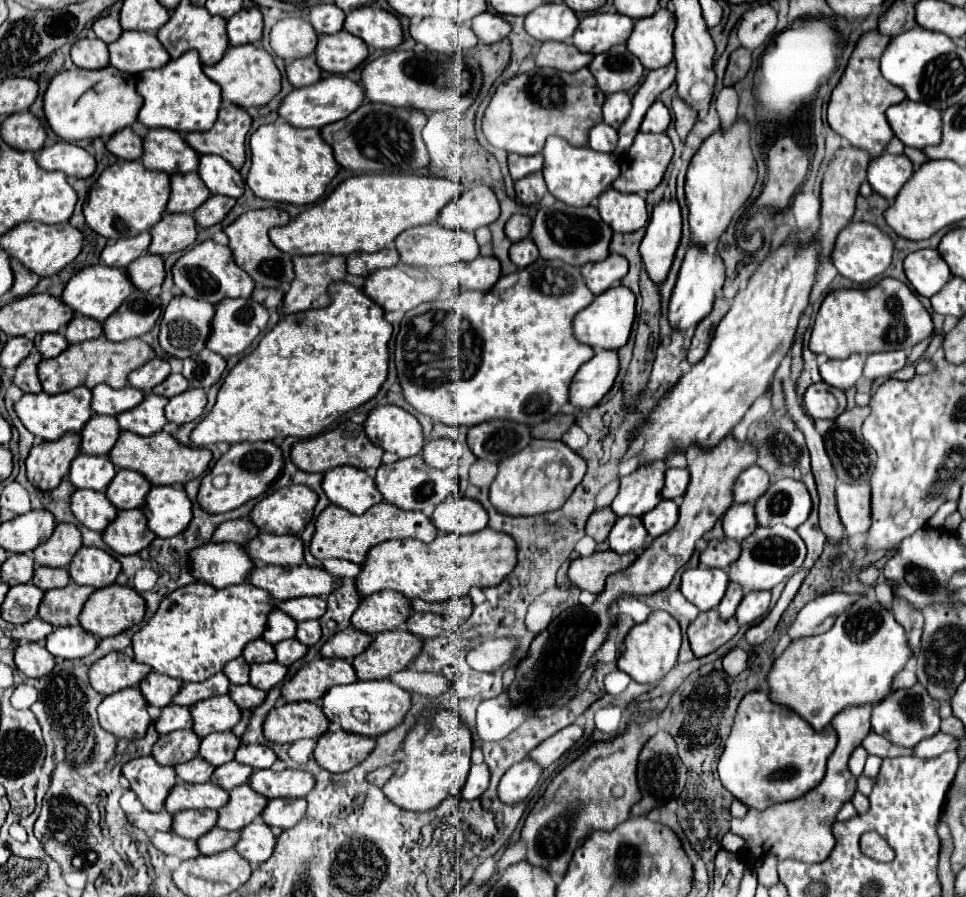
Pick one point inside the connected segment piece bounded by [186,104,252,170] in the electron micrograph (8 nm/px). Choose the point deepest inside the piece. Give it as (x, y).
(227, 138)

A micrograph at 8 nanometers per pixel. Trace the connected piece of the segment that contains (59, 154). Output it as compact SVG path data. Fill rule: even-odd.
M56 142L36 154L44 170L60 170L72 178L88 178L96 170L96 160L84 148L70 142Z

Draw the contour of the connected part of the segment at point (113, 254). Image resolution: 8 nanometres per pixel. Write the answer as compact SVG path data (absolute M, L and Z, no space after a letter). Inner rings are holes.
M142 232L140 236L124 238L120 242L110 242L102 250L100 262L104 262L106 266L114 266L114 268L124 270L132 260L136 260L138 256L142 256L146 252L148 244L150 244L150 234L148 232Z

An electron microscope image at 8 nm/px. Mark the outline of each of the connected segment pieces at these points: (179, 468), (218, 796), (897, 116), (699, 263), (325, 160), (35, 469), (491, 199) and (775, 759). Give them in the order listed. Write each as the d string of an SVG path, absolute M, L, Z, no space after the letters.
M122 430L120 440L108 452L108 458L112 460L112 464L116 468L136 470L136 472L144 474L150 484L160 486L160 484L186 484L186 482L202 476L212 460L212 452L206 448L182 446L164 430L156 432L152 436L138 436L138 434Z
M180 782L172 788L172 792L166 798L166 810L170 814L176 814L180 810L188 808L212 808L218 810L228 802L228 792L220 786L206 782L206 784L186 784Z
M902 100L900 104L894 104L886 110L886 118L894 136L906 146L922 150L926 146L940 144L942 114L924 102Z
M688 248L686 258L682 262L676 286L670 296L670 306L668 306L668 322L672 328L686 332L688 328L696 326L704 316L710 314L716 292L724 284L724 264L718 254L710 254L708 250L702 248Z
M264 124L250 138L252 166L246 178L250 190L264 200L288 202L296 206L314 204L336 176L338 164L332 148L316 128L294 128L290 124Z
M66 432L56 442L36 442L26 458L26 476L40 490L54 490L80 452L80 434Z
M474 186L454 198L438 216L438 224L444 228L460 228L474 232L480 226L492 224L500 214L496 194L488 186Z
M756 690L756 692L748 692L740 700L740 708L732 722L732 730L726 740L726 748L718 762L718 774L720 774L722 786L728 792L732 792L736 800L740 800L742 804L746 804L750 808L764 810L776 802L794 800L794 798L806 794L808 790L812 790L816 784L820 784L820 780L824 778L824 772L826 772L826 760L834 752L834 746L836 746L836 730L832 726L826 726L822 732L816 732L794 710L772 702L768 690Z

